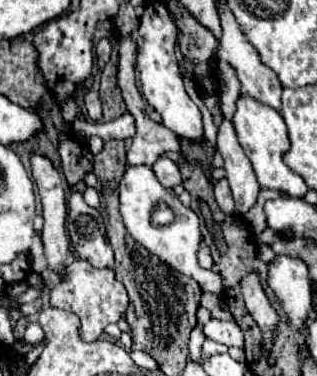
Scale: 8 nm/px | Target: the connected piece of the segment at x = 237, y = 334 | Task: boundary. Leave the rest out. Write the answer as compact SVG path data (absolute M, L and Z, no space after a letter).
M211 319L205 327L203 333L207 339L223 343L227 347L243 347L243 331L235 321L221 321L221 319Z

